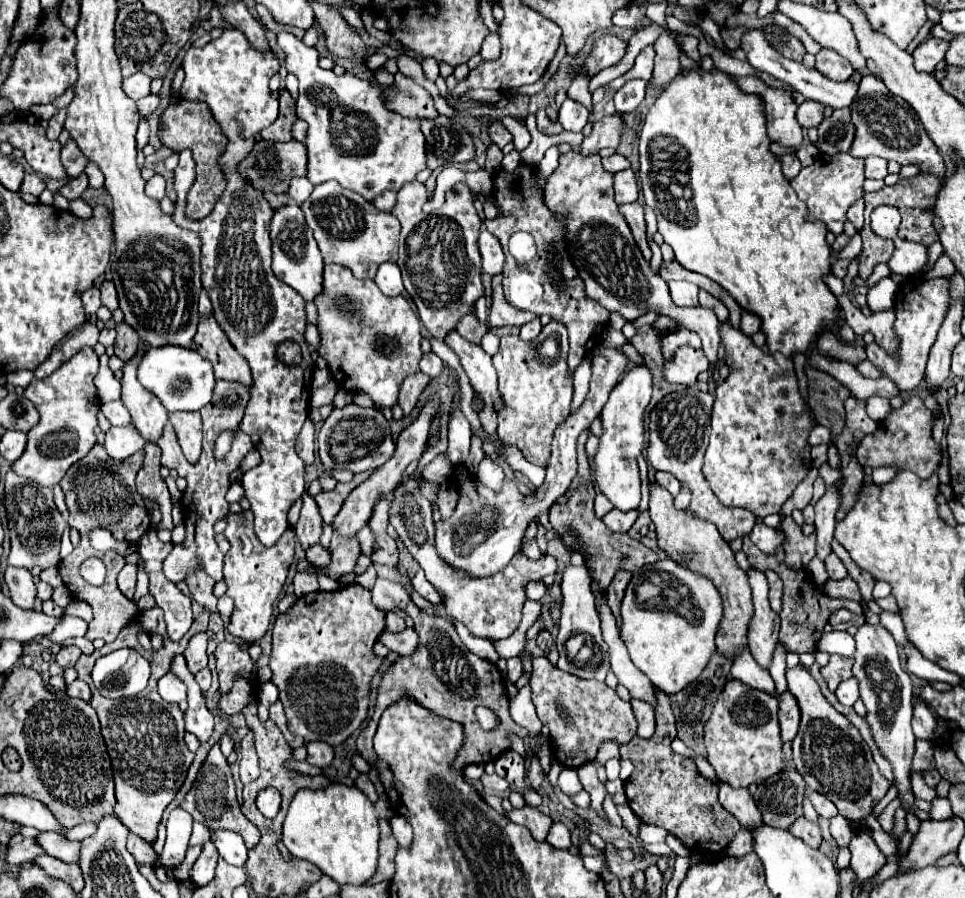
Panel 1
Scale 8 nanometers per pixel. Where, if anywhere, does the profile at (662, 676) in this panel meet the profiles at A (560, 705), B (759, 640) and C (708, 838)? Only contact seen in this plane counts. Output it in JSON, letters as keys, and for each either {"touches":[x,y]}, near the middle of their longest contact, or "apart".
{"A":"apart","B":"apart","C":{"touches":[661,690]}}

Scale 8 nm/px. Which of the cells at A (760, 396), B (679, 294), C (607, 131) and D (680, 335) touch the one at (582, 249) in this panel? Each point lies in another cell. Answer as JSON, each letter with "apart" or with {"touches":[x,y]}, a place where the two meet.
{"A":{"touches":[718,333]},"B":{"touches":[676,303]},"C":{"touches":[587,154]},"D":{"touches":[693,331]}}

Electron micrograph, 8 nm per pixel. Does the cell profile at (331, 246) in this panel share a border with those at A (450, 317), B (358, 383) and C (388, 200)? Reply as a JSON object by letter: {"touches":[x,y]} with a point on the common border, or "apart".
{"A":{"touches":[399,234]},"B":{"touches":[350,271]},"C":{"touches":[378,208]}}

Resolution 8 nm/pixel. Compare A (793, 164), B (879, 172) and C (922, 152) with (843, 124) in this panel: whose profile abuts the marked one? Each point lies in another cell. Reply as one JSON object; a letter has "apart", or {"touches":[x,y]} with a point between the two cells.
{"A":"apart","B":"apart","C":{"touches":[854,127]}}

